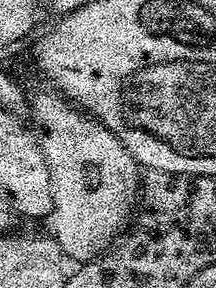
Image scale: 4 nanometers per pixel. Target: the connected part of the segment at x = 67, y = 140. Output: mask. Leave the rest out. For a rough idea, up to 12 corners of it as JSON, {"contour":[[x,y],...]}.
{"contour":[[60,92],[33,124],[57,197],[51,232],[92,262],[126,231],[143,172]]}

